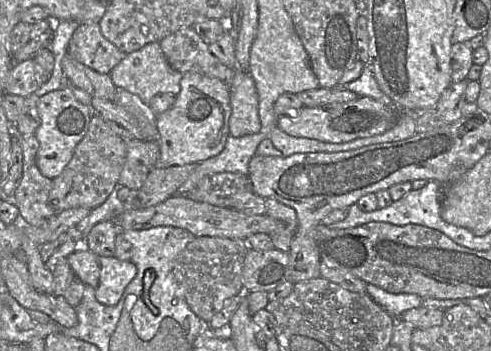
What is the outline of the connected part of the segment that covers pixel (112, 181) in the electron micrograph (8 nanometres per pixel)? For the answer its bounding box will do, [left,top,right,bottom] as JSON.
[49,114,126,212]

